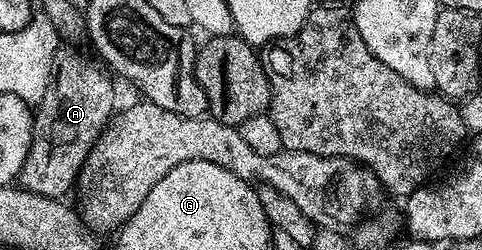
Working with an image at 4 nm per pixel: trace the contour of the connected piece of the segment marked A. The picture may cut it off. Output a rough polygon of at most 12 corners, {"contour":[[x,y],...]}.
{"contour":[[54,52],[17,178],[67,196],[115,112],[111,74]]}

